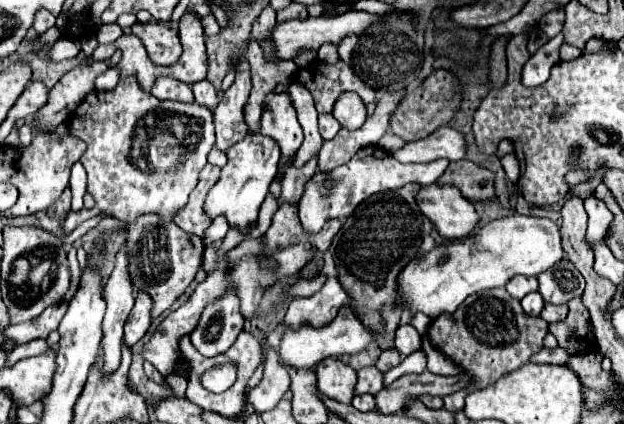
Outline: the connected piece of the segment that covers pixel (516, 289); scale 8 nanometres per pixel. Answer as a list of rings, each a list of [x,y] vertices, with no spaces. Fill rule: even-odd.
[[[516,275],[516,277],[512,277],[512,279],[508,281],[506,289],[508,289],[508,293],[510,293],[512,297],[522,299],[522,297],[526,297],[528,293],[538,291],[538,279],[536,279],[536,277],[524,277],[524,275]]]

